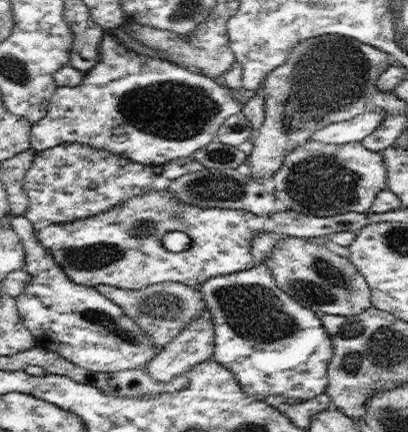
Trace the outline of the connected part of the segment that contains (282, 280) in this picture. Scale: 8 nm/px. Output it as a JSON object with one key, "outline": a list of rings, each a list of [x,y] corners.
{"outline":[[[283,237],[276,243],[272,252],[269,252],[269,257],[264,259],[263,263],[270,269],[280,290],[302,303],[302,306],[313,310],[320,318],[322,314],[353,317],[371,307],[369,286],[354,263],[349,258],[332,252],[327,244],[316,242],[316,238],[308,240],[304,237]]]}

